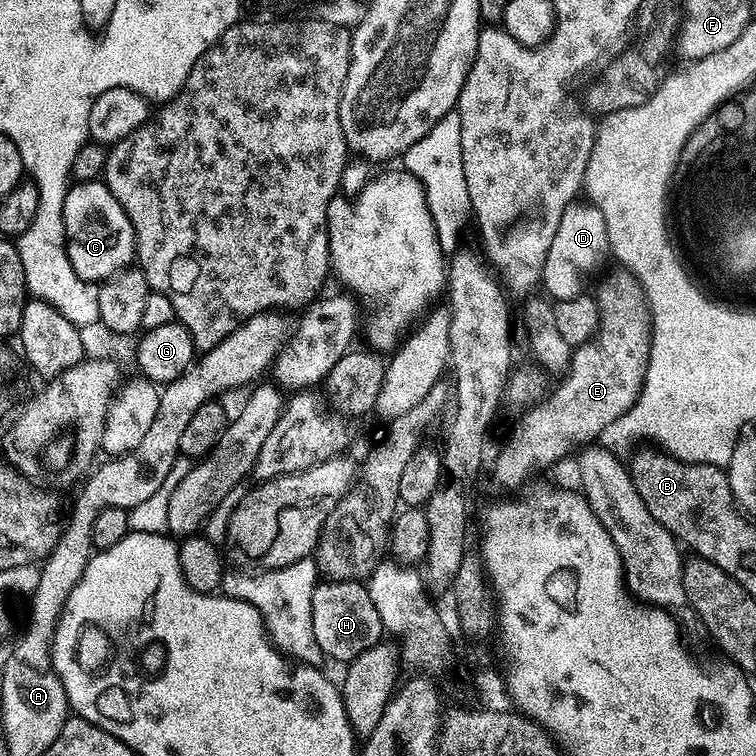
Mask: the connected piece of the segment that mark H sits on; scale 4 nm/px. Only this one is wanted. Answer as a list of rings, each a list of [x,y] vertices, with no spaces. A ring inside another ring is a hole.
[[[321,579],[312,595],[312,613],[314,638],[318,638],[318,646],[322,646],[329,661],[347,662],[358,658],[362,650],[370,650],[370,646],[379,644],[386,632],[374,601],[360,580]]]

